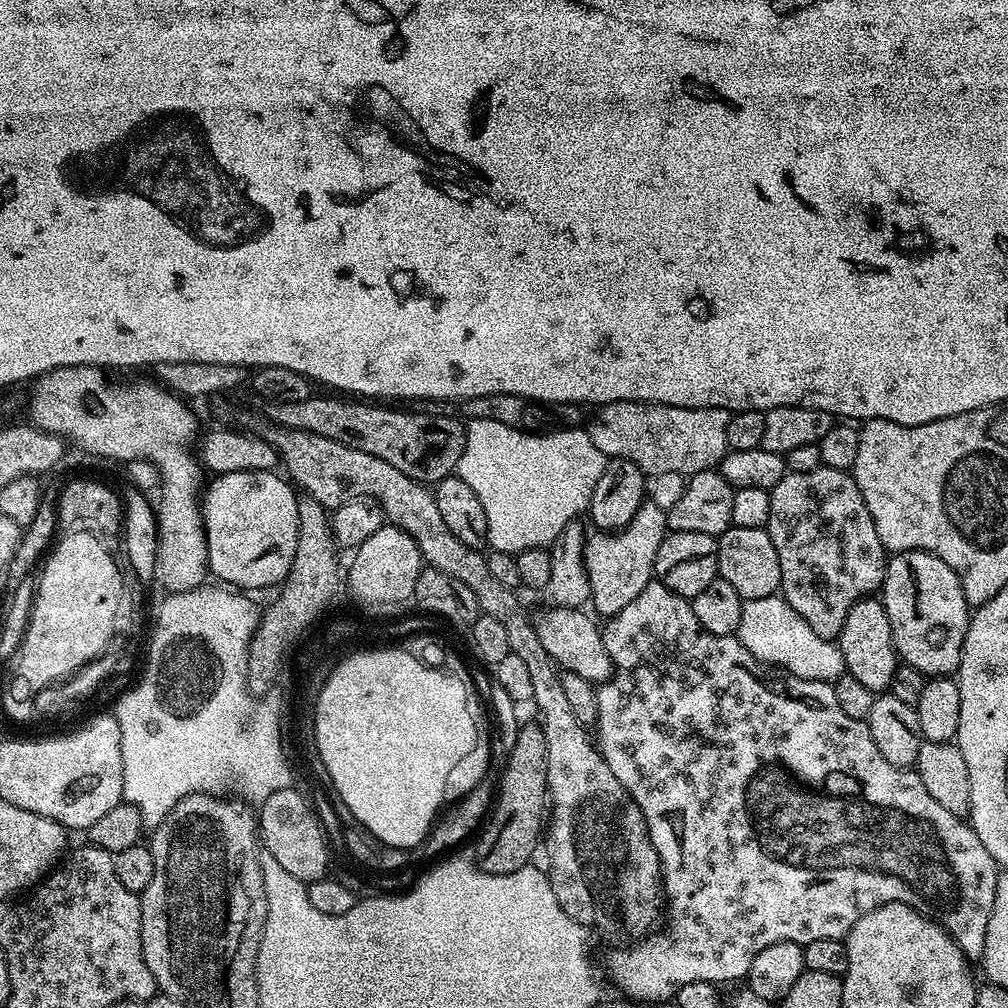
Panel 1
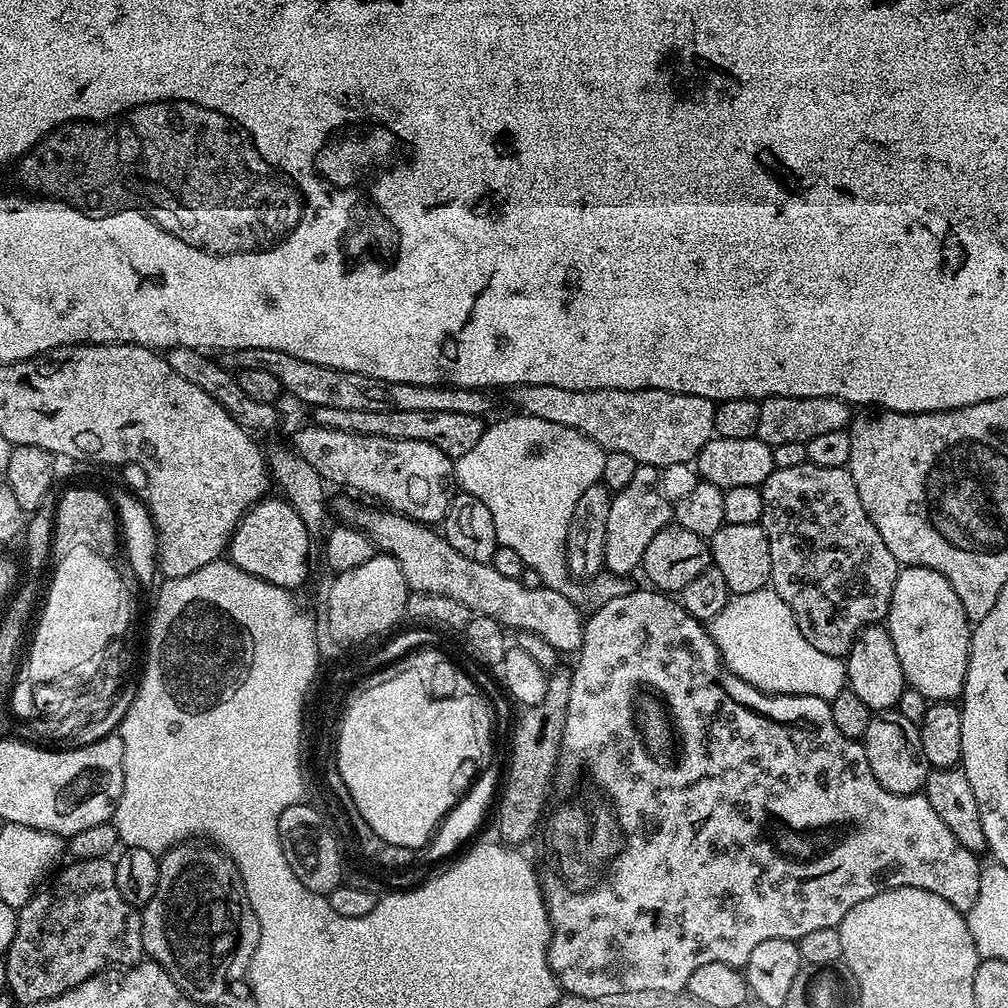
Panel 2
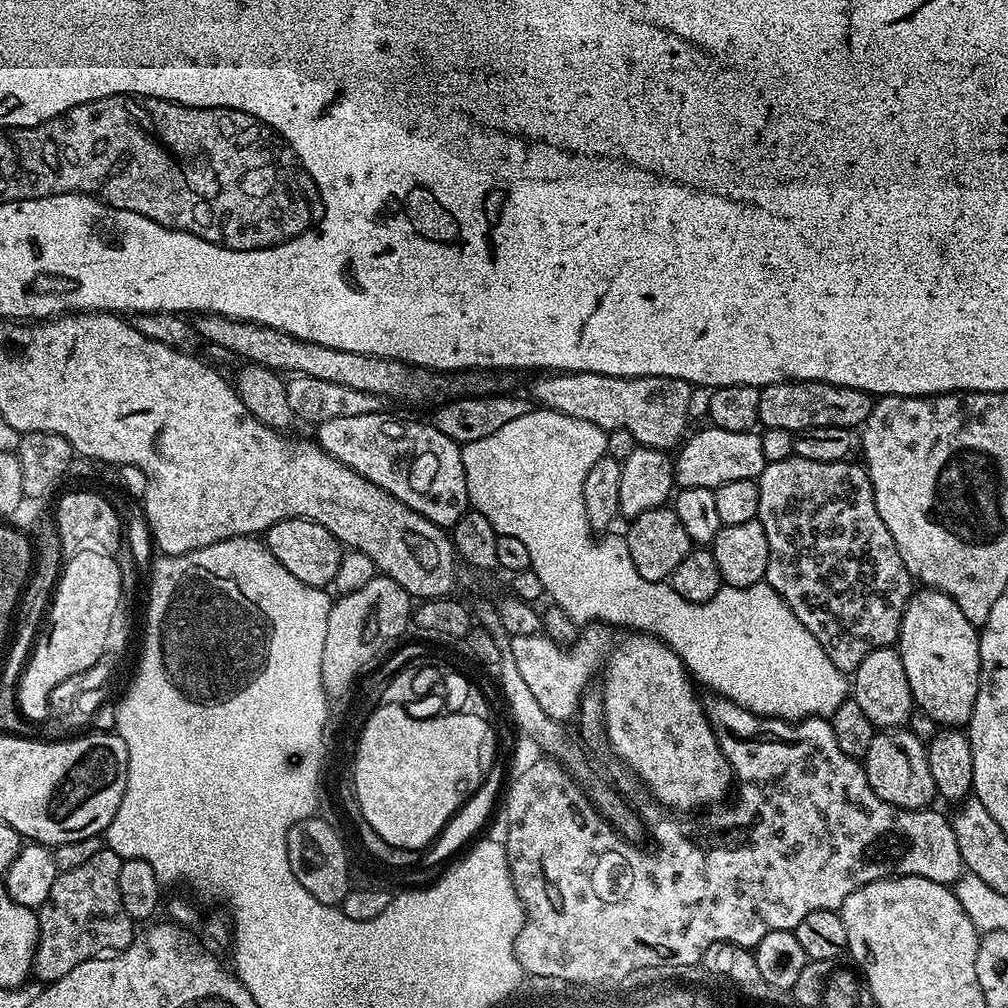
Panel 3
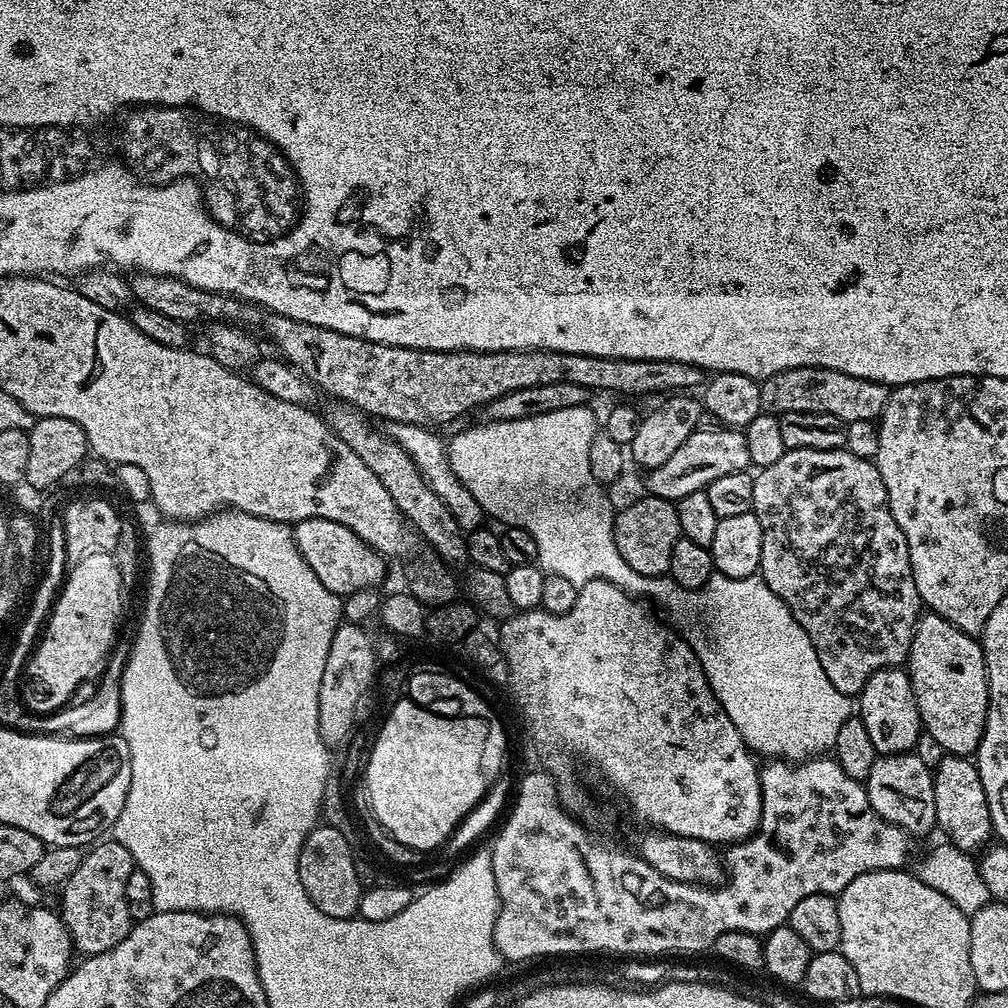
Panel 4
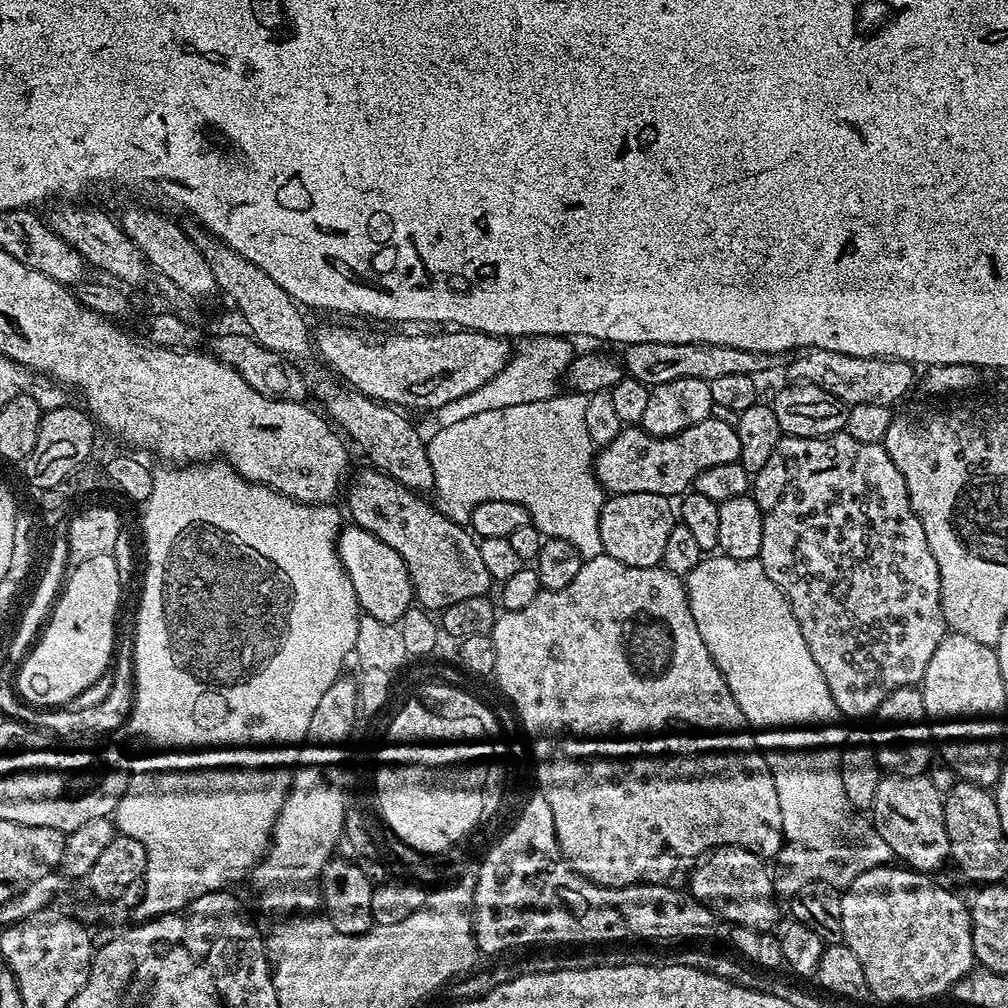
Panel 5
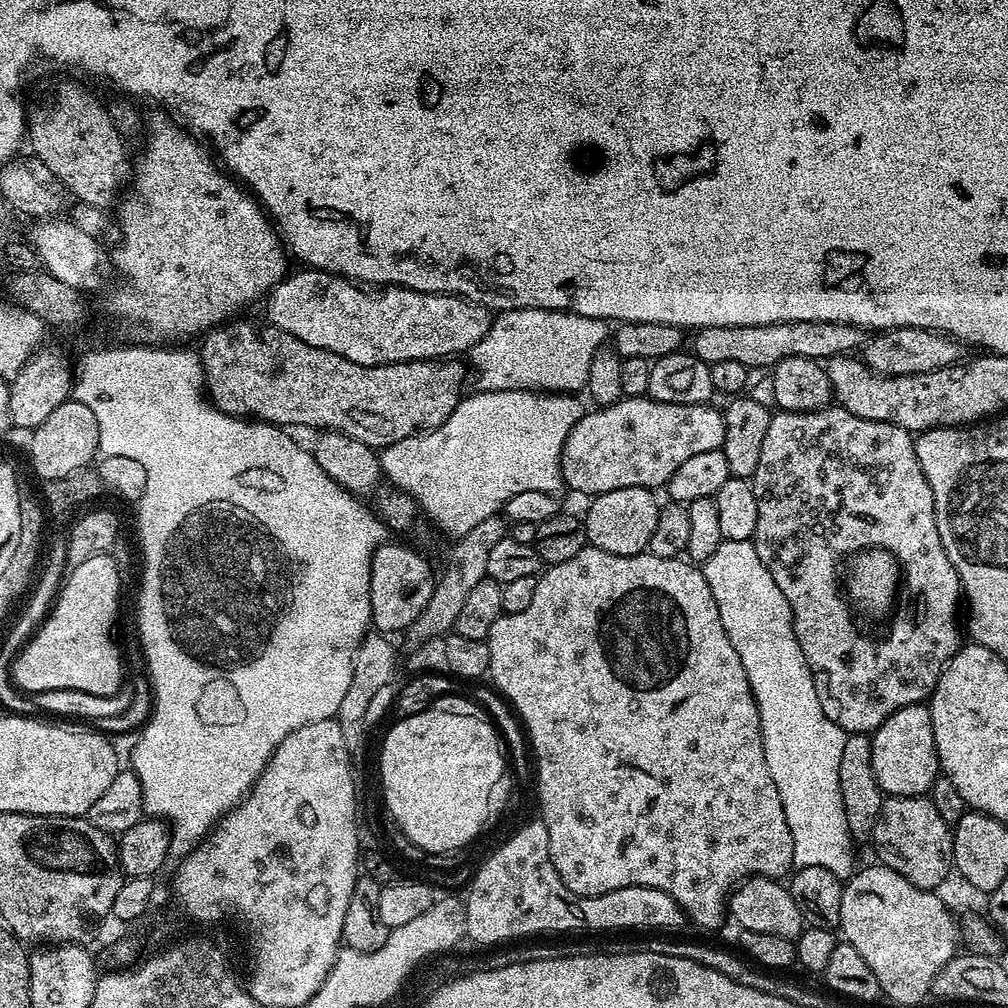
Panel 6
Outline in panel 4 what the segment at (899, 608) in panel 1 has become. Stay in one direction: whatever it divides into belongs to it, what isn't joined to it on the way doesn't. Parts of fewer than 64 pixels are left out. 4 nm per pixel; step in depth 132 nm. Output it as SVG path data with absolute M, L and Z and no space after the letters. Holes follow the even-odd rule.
M937 612L921 615L912 639L906 671L918 702L920 723L949 756L971 757L988 721L988 675L981 641L967 636Z

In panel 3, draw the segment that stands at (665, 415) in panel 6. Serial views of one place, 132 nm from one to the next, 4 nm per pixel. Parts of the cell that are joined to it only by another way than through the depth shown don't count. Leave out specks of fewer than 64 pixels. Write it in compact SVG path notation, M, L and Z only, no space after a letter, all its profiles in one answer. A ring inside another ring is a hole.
M707 426L701 432L679 445L680 457L674 460L674 480L680 488L711 488L715 489L726 482L739 480L756 480L765 466L762 454L762 442L755 431L735 432L722 430L715 426Z

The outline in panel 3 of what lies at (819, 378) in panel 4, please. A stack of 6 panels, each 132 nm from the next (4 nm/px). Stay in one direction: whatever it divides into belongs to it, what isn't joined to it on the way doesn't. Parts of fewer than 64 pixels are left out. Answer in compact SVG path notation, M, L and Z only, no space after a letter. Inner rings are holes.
M791 380L781 384L768 384L760 389L758 418L764 428L786 430L793 434L814 427L842 427L856 430L866 422L873 403L873 397L862 390L839 388L833 384L809 380Z

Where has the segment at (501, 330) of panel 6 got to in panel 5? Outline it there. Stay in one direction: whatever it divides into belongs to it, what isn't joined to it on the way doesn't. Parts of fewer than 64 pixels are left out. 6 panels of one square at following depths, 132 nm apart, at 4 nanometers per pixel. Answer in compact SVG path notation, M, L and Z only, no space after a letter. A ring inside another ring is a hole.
M528 336L519 339L507 366L490 382L466 394L465 398L456 398L435 409L435 425L439 428L454 426L455 423L462 422L465 418L472 418L475 414L482 414L483 411L526 405L528 402L544 401L554 396L559 391L560 378L567 375L576 354L571 344L573 343L567 337L561 336Z

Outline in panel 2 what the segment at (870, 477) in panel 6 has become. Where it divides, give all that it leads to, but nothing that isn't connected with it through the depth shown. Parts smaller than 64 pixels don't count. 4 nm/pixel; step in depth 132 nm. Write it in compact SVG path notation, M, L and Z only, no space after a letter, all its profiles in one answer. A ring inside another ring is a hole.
M806 463L802 466L786 466L785 468L773 468L770 478L760 488L760 493L764 499L762 506L762 518L760 524L764 528L766 538L770 542L770 562L772 563L772 579L770 587L772 591L782 598L790 606L794 618L798 622L798 630L802 630L803 636L810 641L822 654L831 656L847 657L848 651L852 649L852 643L856 640L856 635L863 628L869 628L872 624L881 623L888 615L890 598L892 597L892 587L896 581L896 576L900 573L901 565L896 563L894 554L890 554L886 542L882 542L882 534L870 522L866 510L862 506L862 498L858 498L858 486L854 486L854 478L848 473L847 467L827 469L822 465Z

